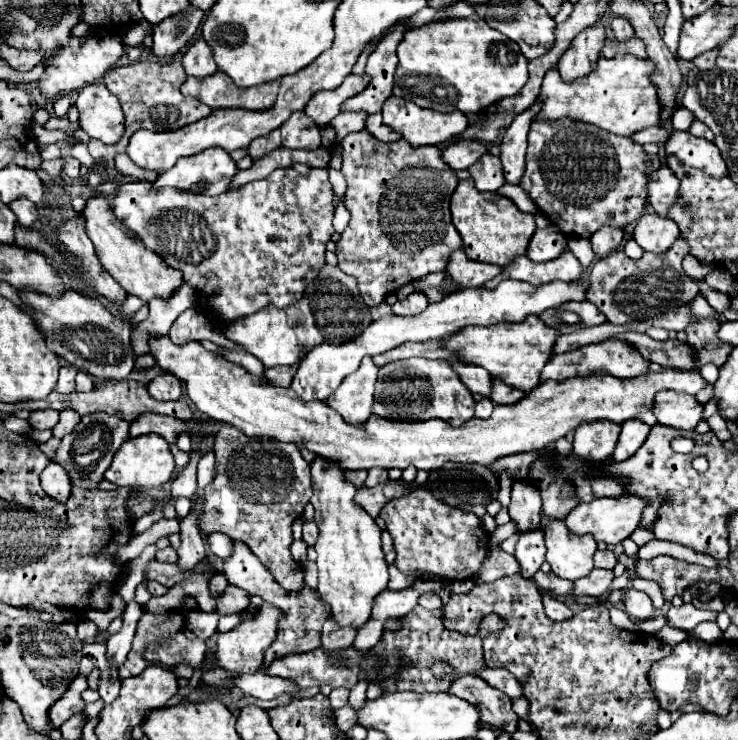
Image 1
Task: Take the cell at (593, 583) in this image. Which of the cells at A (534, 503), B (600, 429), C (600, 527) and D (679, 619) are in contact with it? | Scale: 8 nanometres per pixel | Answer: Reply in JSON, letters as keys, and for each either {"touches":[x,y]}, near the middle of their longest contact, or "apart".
{"A":"apart","B":"apart","C":"apart","D":"apart"}

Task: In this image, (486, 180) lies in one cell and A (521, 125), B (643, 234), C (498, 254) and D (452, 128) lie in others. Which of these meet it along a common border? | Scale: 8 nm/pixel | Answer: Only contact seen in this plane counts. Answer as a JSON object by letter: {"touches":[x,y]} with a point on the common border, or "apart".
{"A":{"touches":[502,168]},"B":"apart","C":{"touches":[480,190]},"D":"apart"}

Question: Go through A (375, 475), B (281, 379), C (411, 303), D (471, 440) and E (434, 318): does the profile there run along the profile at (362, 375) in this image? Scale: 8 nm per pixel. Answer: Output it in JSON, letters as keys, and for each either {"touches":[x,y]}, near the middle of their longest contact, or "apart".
{"A":"apart","B":"apart","C":"apart","D":{"touches":[343,418]},"E":{"touches":[348,374]}}

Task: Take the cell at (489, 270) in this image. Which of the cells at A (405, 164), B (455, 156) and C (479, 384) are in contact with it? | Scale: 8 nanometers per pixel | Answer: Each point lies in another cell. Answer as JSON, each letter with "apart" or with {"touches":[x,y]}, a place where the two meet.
{"A":{"touches":[449,258]},"B":"apart","C":"apart"}

